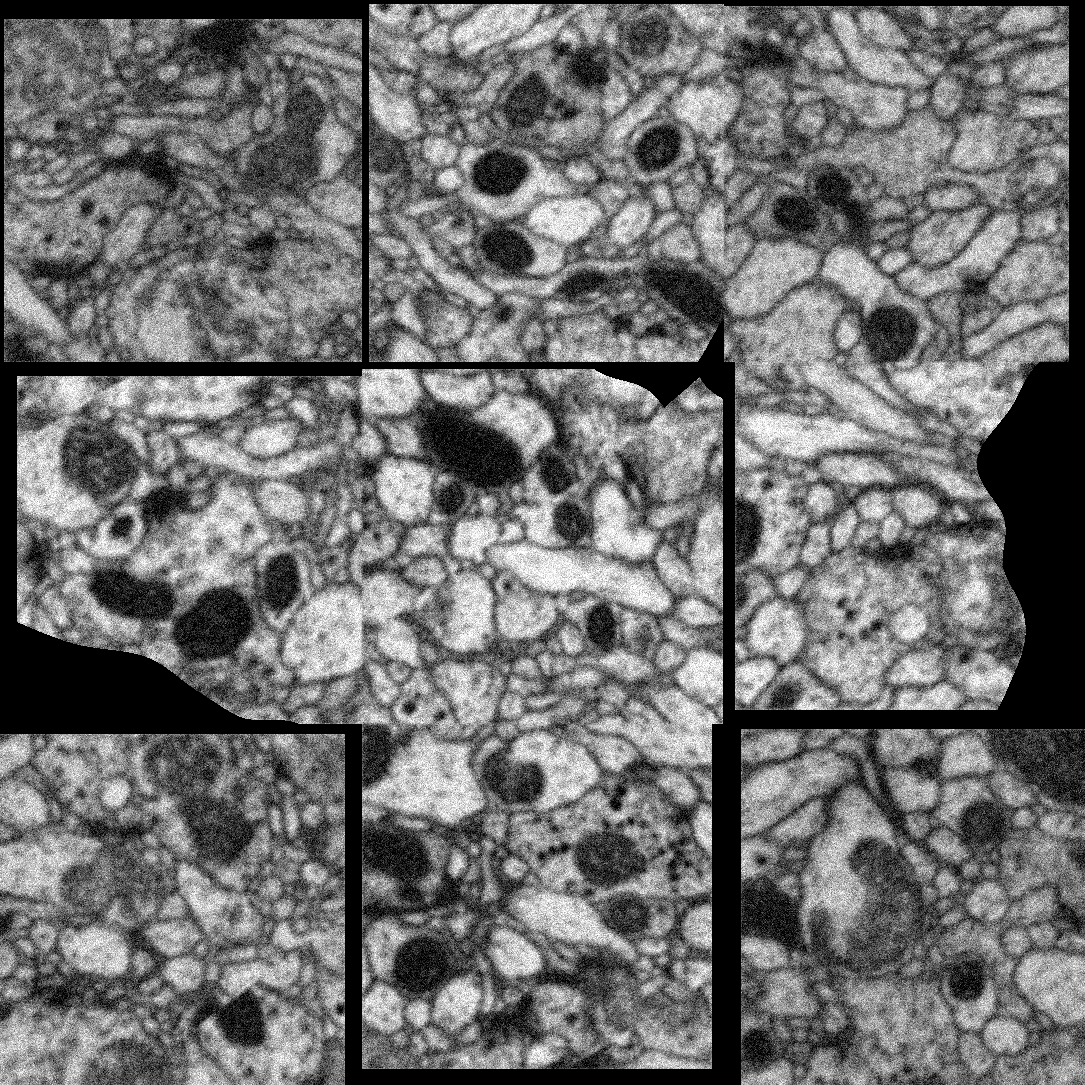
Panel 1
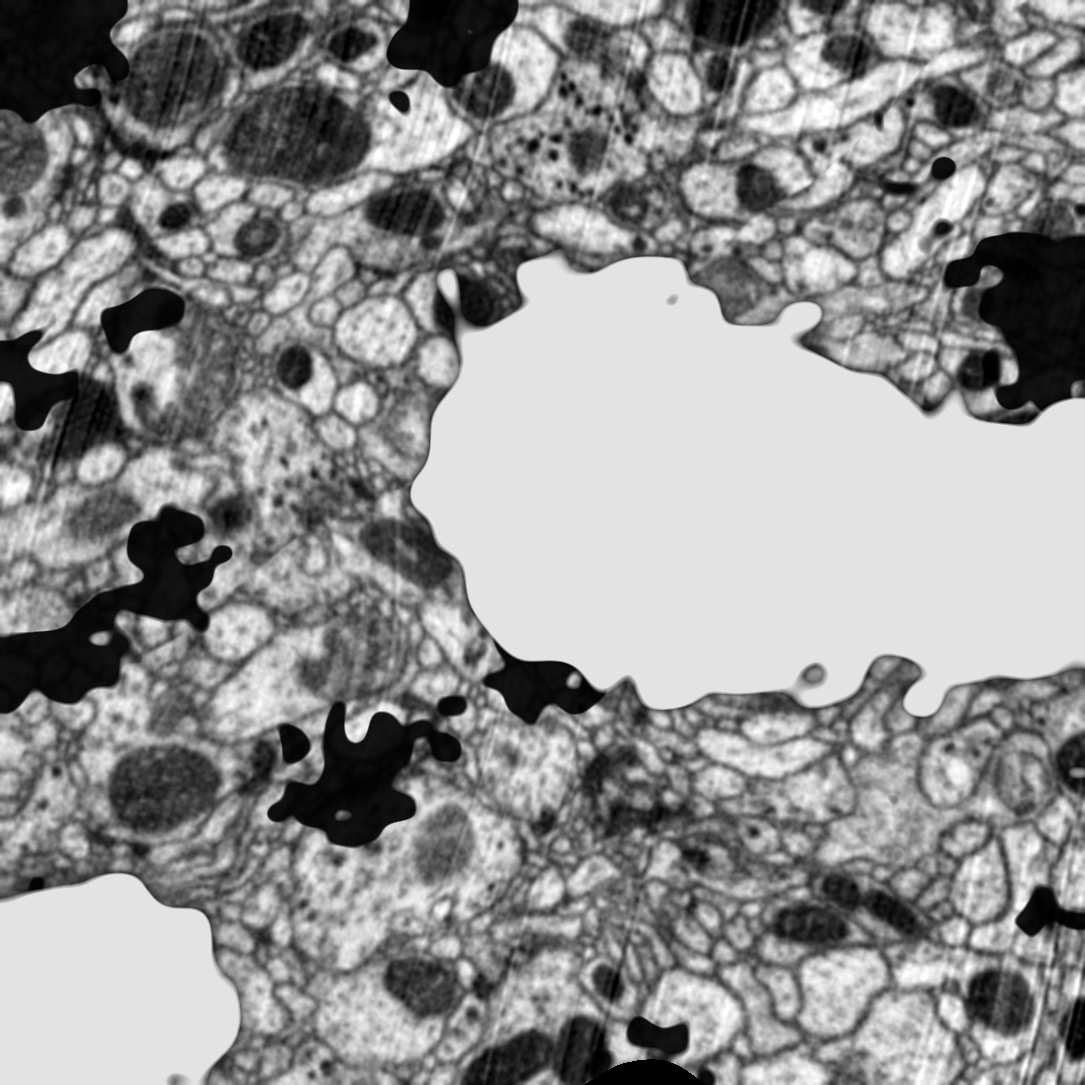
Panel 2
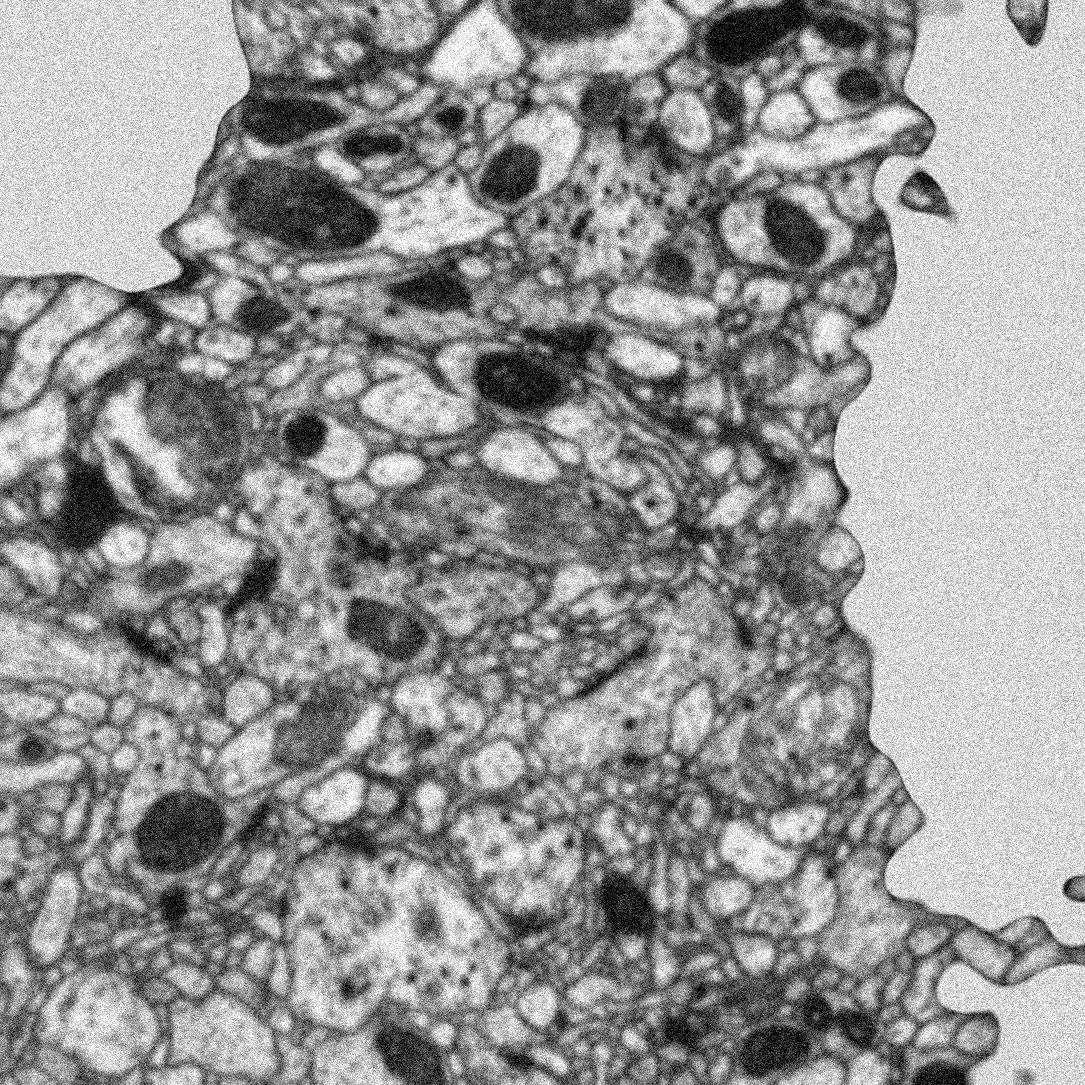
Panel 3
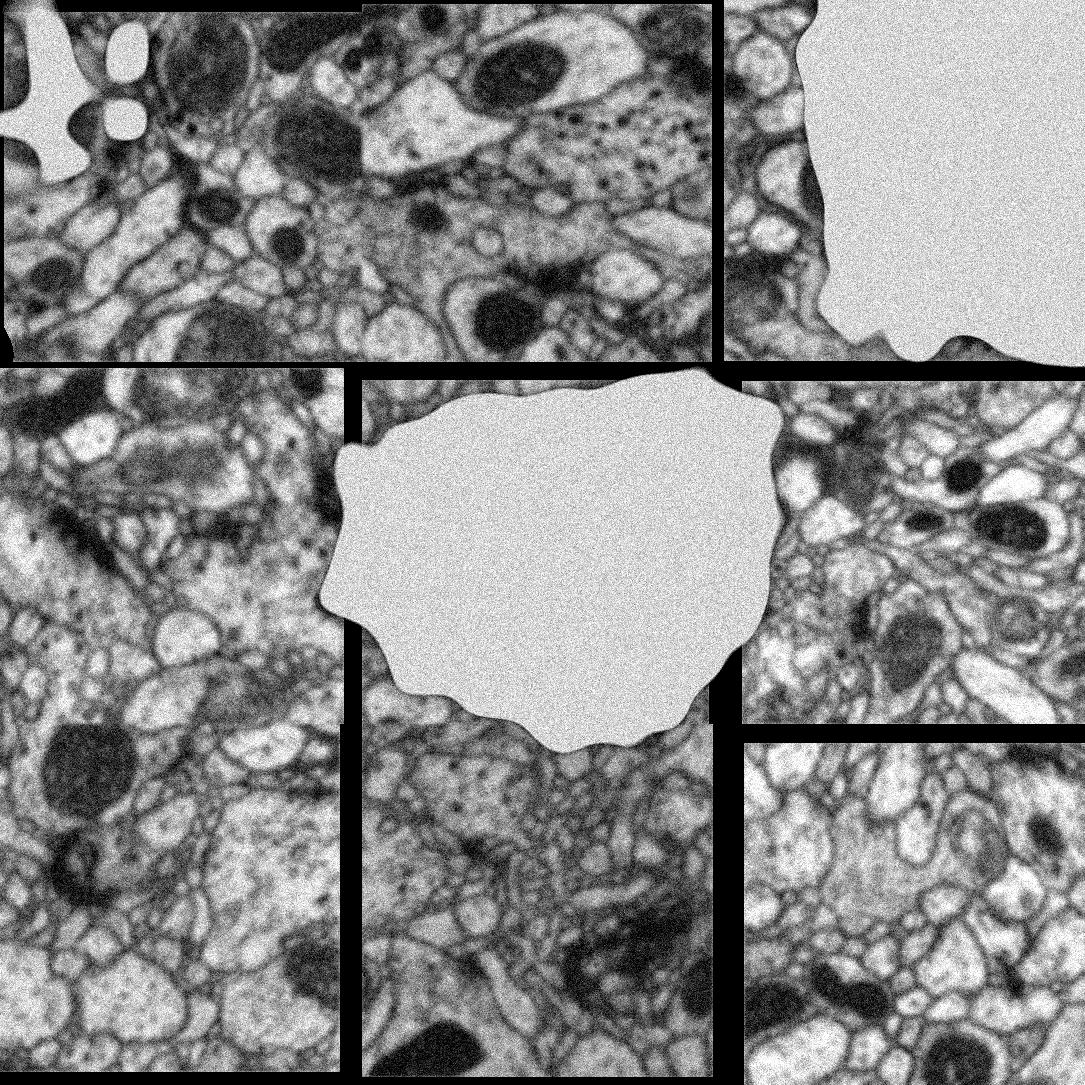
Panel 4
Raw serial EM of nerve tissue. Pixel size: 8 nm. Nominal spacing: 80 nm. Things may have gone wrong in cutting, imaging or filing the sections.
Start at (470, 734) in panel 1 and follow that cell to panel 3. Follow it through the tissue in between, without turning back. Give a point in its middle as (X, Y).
(413, 176)

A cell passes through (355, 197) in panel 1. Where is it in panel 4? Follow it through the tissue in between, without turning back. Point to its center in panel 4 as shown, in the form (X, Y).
(829, 520)

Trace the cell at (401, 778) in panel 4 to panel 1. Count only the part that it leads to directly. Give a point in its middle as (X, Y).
(185, 973)

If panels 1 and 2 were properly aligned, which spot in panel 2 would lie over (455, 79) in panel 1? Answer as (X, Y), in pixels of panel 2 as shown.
(901, 302)

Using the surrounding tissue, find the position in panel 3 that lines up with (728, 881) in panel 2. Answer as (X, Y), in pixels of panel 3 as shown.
(718, 1013)

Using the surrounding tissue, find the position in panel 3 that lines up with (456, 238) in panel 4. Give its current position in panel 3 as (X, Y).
(469, 306)

